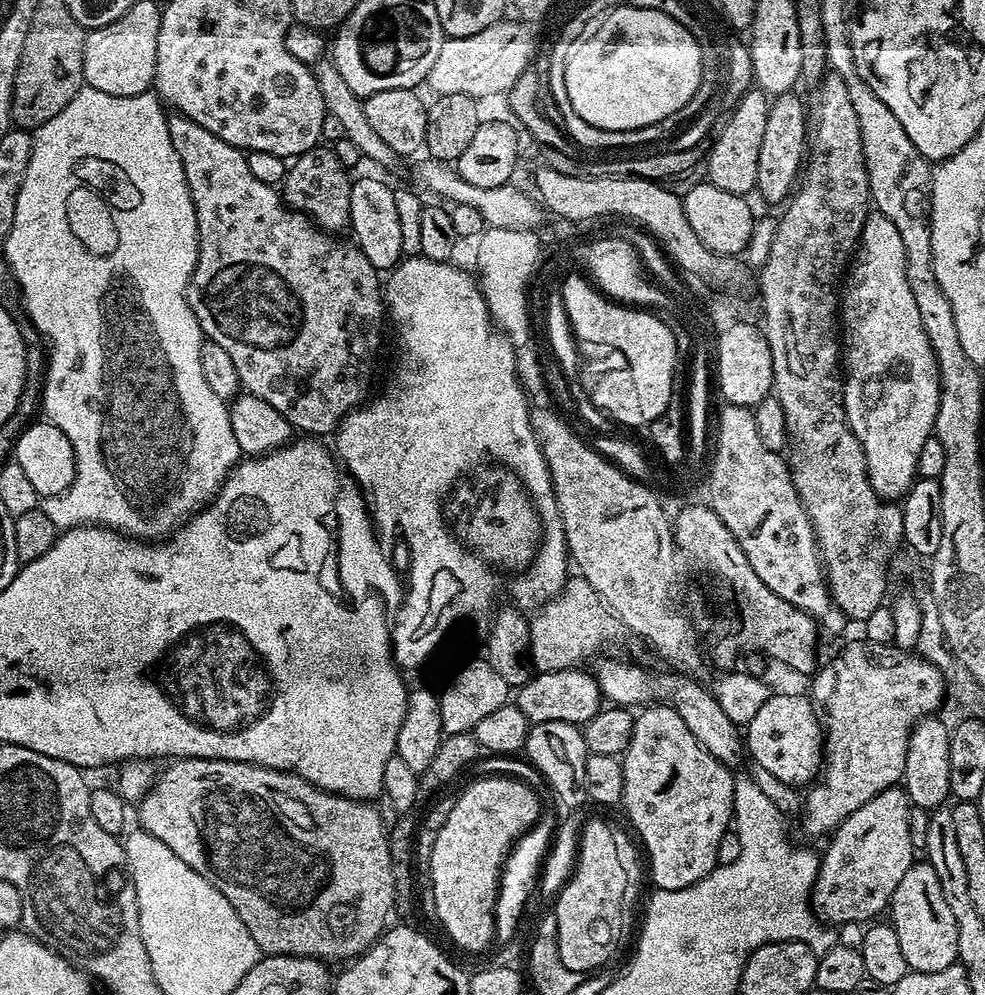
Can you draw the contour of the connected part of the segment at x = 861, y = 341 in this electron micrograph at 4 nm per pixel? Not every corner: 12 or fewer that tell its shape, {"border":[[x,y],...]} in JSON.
{"border":[[868,213],[842,292],[844,413],[896,502],[940,375],[902,237]]}

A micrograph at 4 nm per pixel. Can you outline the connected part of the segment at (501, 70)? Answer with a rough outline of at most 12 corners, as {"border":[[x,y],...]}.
{"border":[[502,19],[447,37],[426,81],[439,96],[505,95],[533,29]]}

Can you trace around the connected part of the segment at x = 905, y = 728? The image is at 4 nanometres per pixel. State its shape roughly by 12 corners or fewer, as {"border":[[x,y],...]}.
{"border":[[863,638],[810,680],[824,733],[804,828],[831,833],[903,781],[946,681]]}

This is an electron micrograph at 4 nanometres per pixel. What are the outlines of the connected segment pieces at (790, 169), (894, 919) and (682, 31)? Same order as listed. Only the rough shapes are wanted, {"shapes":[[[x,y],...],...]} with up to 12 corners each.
{"shapes":[[[795,91],[768,106],[755,191],[789,199],[810,121]],[[926,862],[902,874],[890,923],[913,972],[958,960],[958,926]],[[617,6],[568,53],[578,118],[634,131],[691,102],[701,46]]]}

